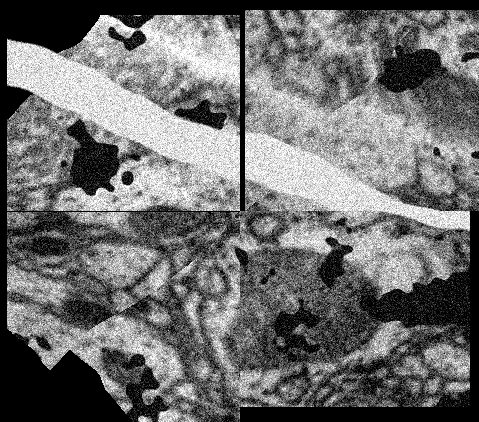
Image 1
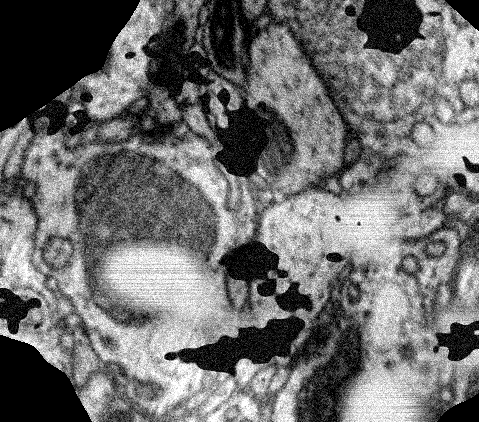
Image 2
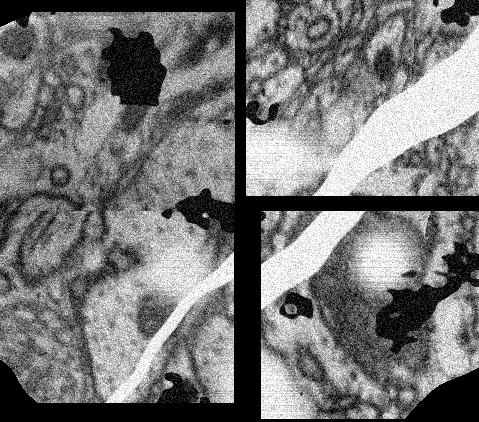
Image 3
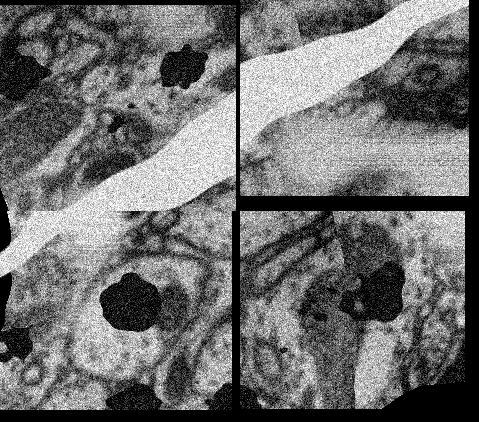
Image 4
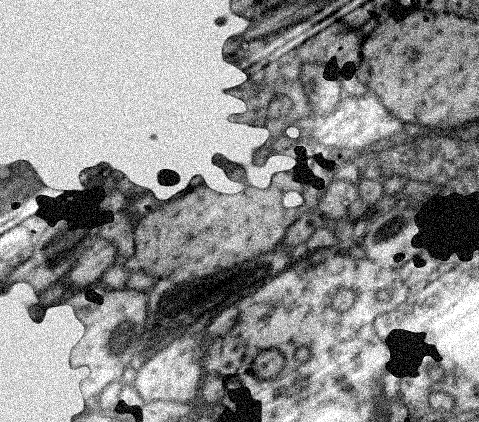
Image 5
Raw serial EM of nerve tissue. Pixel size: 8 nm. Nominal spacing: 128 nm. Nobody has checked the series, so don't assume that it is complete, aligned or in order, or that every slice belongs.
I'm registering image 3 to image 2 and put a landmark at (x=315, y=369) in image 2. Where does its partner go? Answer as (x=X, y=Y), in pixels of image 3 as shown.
(x=199, y=68)

